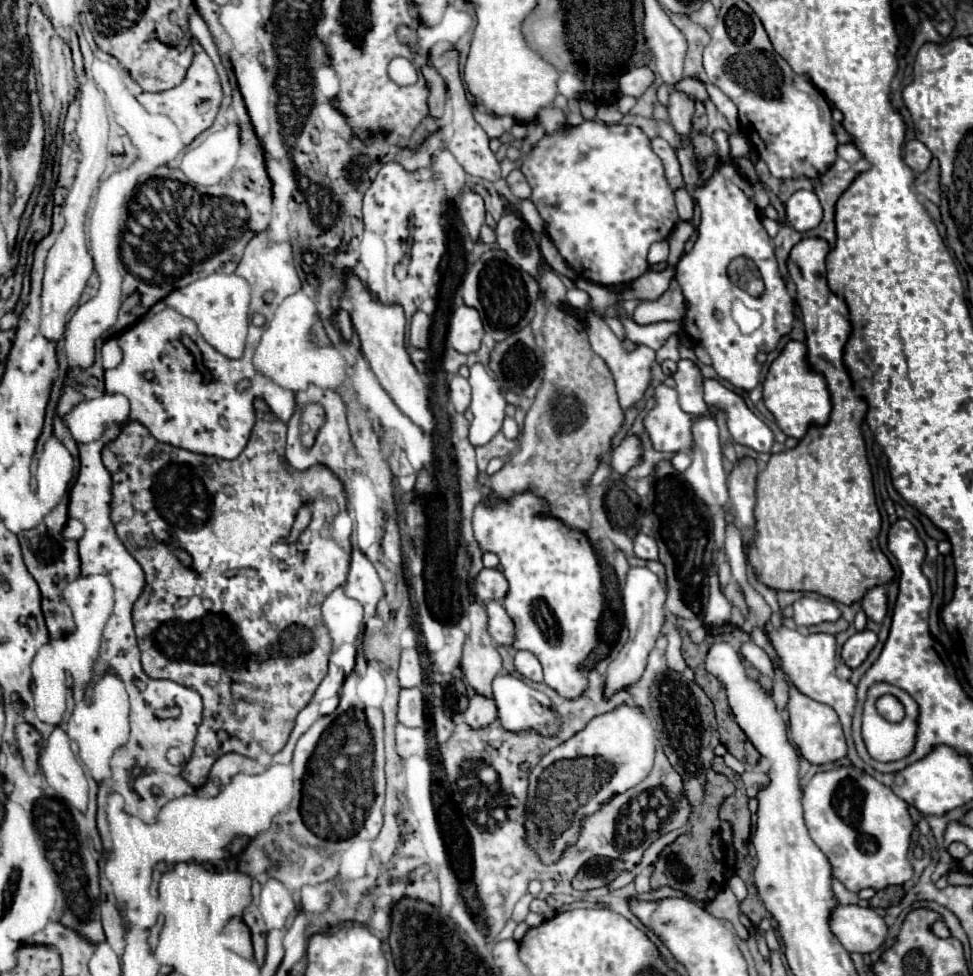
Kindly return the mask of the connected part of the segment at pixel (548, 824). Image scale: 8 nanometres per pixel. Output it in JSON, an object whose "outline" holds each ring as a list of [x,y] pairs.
{"outline":[[[621,706],[609,714],[595,716],[581,732],[559,744],[529,774],[525,834],[535,856],[543,864],[561,860],[567,848],[581,836],[581,820],[593,816],[601,804],[615,794],[637,786],[653,768],[655,730],[643,710]]]}

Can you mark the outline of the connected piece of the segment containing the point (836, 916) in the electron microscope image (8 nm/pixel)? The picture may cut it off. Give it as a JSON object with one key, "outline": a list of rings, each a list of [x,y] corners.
{"outline":[[[839,904],[831,910],[829,928],[847,952],[869,954],[881,946],[887,934],[883,918],[871,908]]]}

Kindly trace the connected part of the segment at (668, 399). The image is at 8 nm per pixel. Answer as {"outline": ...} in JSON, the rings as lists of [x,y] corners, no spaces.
{"outline":[[[665,384],[655,388],[657,404],[645,418],[645,430],[661,452],[681,452],[691,448],[691,422],[693,416],[685,414],[677,400],[677,390]]]}

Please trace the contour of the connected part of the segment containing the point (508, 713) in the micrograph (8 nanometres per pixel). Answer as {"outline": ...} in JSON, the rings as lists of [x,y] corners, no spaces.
{"outline":[[[501,674],[493,680],[493,698],[495,698],[497,708],[499,708],[499,720],[507,730],[535,728],[537,732],[541,732],[545,736],[557,734],[559,718],[551,710],[551,700],[543,692],[527,686],[525,682],[513,678],[511,674]]]}

